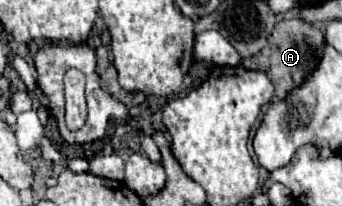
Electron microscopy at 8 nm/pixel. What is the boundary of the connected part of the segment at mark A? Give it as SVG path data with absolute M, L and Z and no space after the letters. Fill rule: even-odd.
M281 20L275 26L273 34L269 36L267 46L259 54L245 58L241 64L247 70L259 70L259 72L269 74L269 78L275 86L277 98L285 98L287 92L291 92L297 84L301 84L305 80L305 76L311 74L313 68L319 64L323 44L325 44L325 38L319 28L315 28L303 20Z

